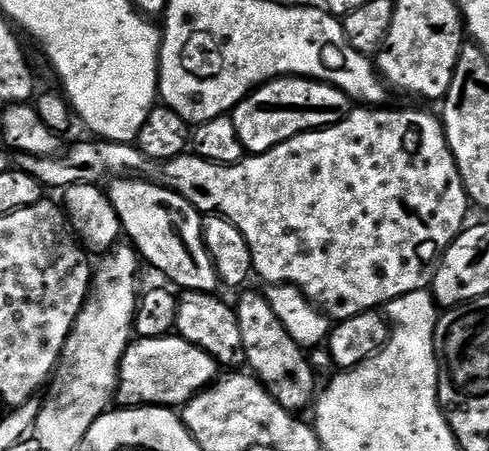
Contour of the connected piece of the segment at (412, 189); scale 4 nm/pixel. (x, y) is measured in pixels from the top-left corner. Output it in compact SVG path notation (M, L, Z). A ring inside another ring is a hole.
M354 108L351 109L350 113L347 114L345 120L342 122L336 123L334 126L326 126L322 130L310 130L306 134L301 134L296 136L292 140L287 142L282 142L276 148L272 148L268 152L263 154L251 154L249 156L243 157L241 162L232 164L231 166L221 166L215 162L209 162L203 158L196 157L192 152L187 152L176 156L172 160L167 162L157 162L152 160L148 156L144 156L144 152L140 152L137 148L137 145L131 144L129 142L108 142L105 140L89 140L90 142L82 142L79 146L74 146L71 150L63 149L61 152L53 154L52 156L34 156L32 154L20 154L16 158L17 169L28 172L28 176L32 176L38 183L40 183L44 188L49 188L57 190L57 192L63 192L72 185L92 185L98 186L99 184L105 183L107 180L113 180L115 178L147 178L148 181L156 183L158 186L163 186L168 188L172 192L176 192L180 196L184 196L184 200L188 200L188 204L192 204L196 209L202 211L203 215L208 214L221 214L222 217L228 219L232 224L236 224L236 228L240 228L240 232L244 236L244 240L248 240L248 248L252 252L252 260L254 261L254 274L257 277L262 277L266 284L281 284L283 286L296 286L298 290L306 299L317 308L321 310L327 318L333 320L335 323L343 322L348 320L352 316L360 316L364 312L369 310L378 310L379 308L385 307L386 303L396 300L396 296L404 296L404 292L416 292L417 290L427 289L434 281L434 268L438 264L439 258L442 254L448 249L456 240L456 236L461 234L464 227L467 225L468 219L466 219L466 206L468 207L468 199L466 196L466 189L462 183L462 177L458 171L458 165L456 160L452 156L450 151L450 145L446 139L446 132L442 129L442 123L437 117L434 118L430 114L425 114L422 110L386 110L387 108Z

